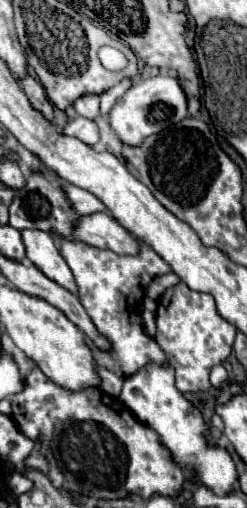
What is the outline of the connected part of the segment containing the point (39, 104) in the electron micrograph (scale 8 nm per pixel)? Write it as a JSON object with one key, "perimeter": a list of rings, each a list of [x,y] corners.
{"perimeter":[[[32,76],[24,78],[24,82],[20,82],[20,84],[22,84],[22,90],[24,90],[24,92],[26,92],[26,96],[28,96],[30,106],[32,106],[34,110],[38,110],[46,120],[54,120],[52,104],[48,102],[46,92],[44,92],[44,88],[42,88],[42,84],[40,84],[38,80],[34,80]]]}

